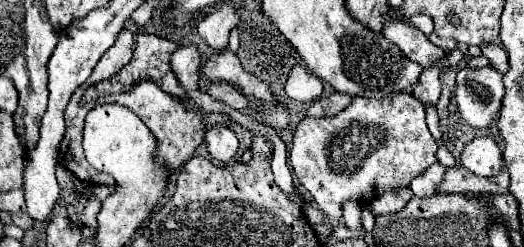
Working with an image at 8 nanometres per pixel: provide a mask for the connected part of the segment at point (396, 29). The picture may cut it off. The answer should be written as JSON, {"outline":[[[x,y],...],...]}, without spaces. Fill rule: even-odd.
{"outline":[[[392,18],[392,20],[384,20],[382,22],[384,28],[382,28],[382,34],[392,42],[396,44],[408,60],[412,62],[418,62],[420,66],[430,66],[436,58],[442,58],[444,52],[442,48],[434,46],[416,26],[404,22],[404,20],[398,20],[398,18]]]}

